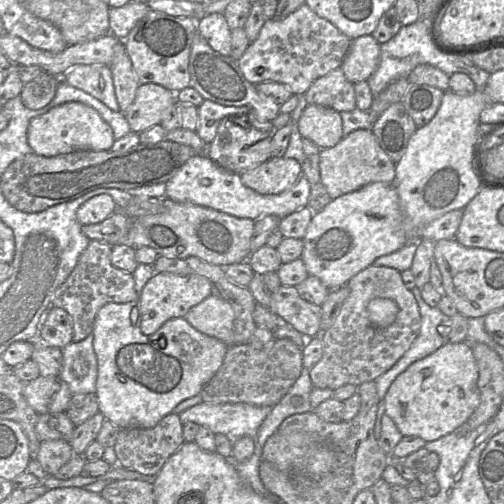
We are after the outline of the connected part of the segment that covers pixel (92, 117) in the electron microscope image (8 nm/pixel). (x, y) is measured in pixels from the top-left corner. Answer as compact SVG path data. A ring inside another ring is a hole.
M66 102L33 118L27 129L27 141L35 154L53 157L78 150L108 151L115 139L110 125L93 108L81 102Z

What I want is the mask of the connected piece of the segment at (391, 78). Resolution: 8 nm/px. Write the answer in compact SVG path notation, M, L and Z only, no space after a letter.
M419 19L413 24L402 26L393 38L380 44L379 65L367 79L373 97L397 79L408 77L417 66L422 64L434 66L449 76L454 73L465 73L474 81L476 90L483 90L490 76L490 73L473 64L471 56L450 55L440 52L429 38L426 20Z

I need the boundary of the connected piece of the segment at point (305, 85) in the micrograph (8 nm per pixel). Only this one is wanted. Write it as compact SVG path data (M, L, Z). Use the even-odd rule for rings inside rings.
M304 3L284 19L266 20L257 38L249 44L237 63L250 83L278 82L299 95L304 94L315 80L341 66L351 41Z

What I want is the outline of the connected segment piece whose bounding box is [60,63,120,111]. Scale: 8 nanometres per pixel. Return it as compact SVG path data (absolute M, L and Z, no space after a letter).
M102 63L76 65L60 78L95 97L111 110L120 111L109 66Z

